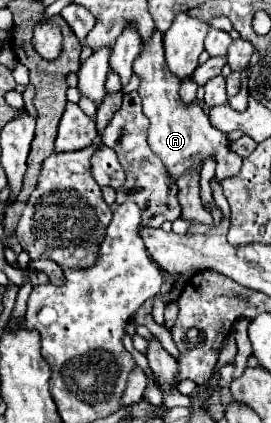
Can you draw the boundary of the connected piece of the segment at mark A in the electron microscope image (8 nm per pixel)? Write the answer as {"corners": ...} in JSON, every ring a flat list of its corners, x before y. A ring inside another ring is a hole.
{"corners":[[154,30,150,40,142,42,142,52,134,60,134,74,140,78,138,94,142,98,144,116,150,118,148,144,162,158,164,166,170,170,170,176,178,180,190,166,202,164,208,156,216,158,216,178,224,180,238,174,242,158,230,152,230,142,224,132,214,128,208,120,208,114,198,104,182,104,178,96,180,80,168,70,164,60,163,33]]}

